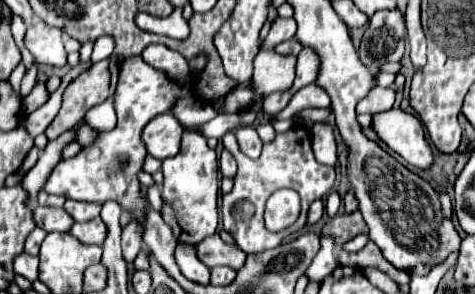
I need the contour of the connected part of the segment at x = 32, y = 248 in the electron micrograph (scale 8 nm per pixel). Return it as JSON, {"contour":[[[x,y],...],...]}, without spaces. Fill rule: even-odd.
{"contour":[[[35,227],[31,233],[29,233],[29,237],[27,237],[27,241],[25,241],[25,253],[29,253],[29,255],[37,255],[39,253],[39,245],[41,245],[41,241],[45,239],[45,231],[43,229],[39,229],[39,227]]]}

